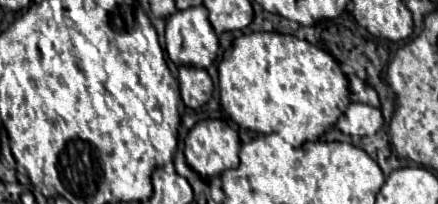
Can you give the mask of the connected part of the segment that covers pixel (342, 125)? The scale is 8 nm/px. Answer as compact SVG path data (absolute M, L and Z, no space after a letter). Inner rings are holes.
M350 103L340 115L336 127L344 135L374 135L384 125L382 111L364 103Z

